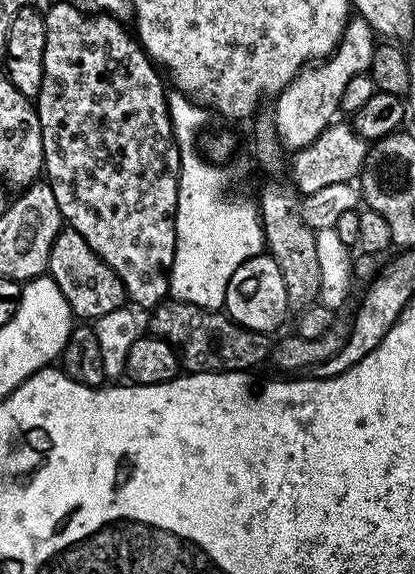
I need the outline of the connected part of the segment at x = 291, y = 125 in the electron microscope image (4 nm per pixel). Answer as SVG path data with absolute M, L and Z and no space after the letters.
M359 17L349 18L348 28L331 56L301 69L293 77L291 85L275 96L276 131L285 148L308 147L330 126L340 111L340 98L347 82L350 77L365 74L371 68L377 46L378 39L370 24Z

